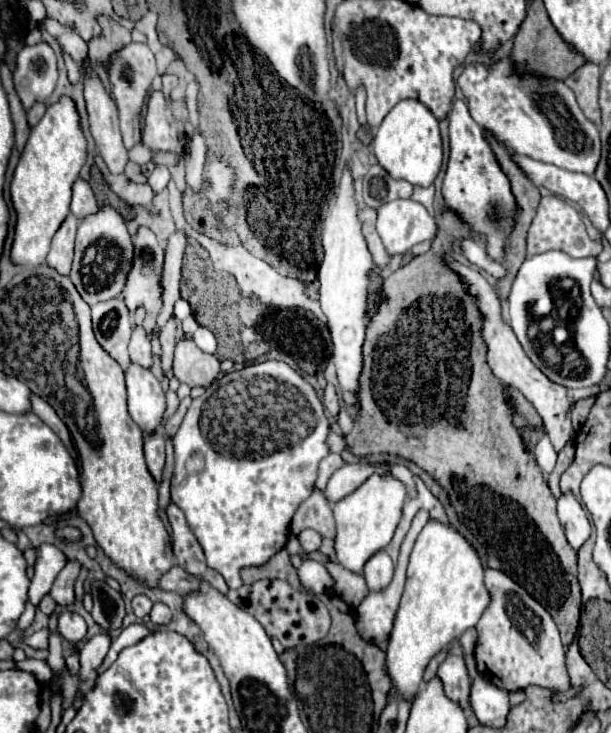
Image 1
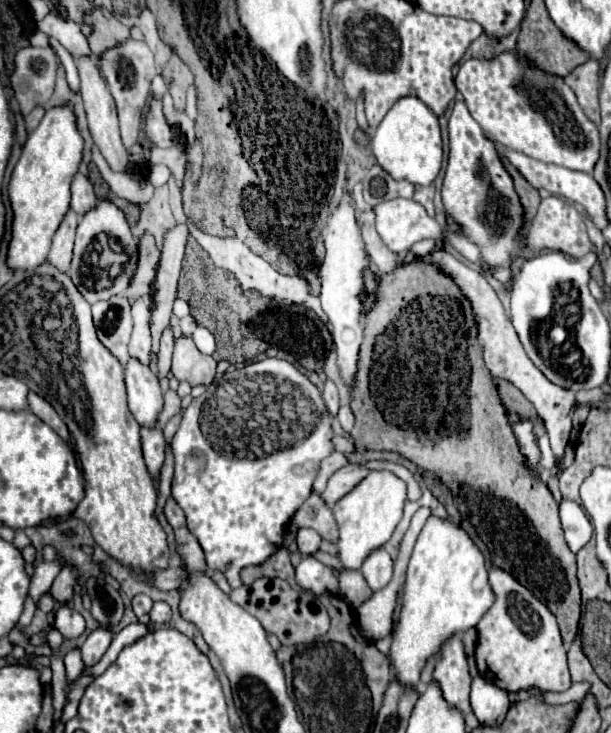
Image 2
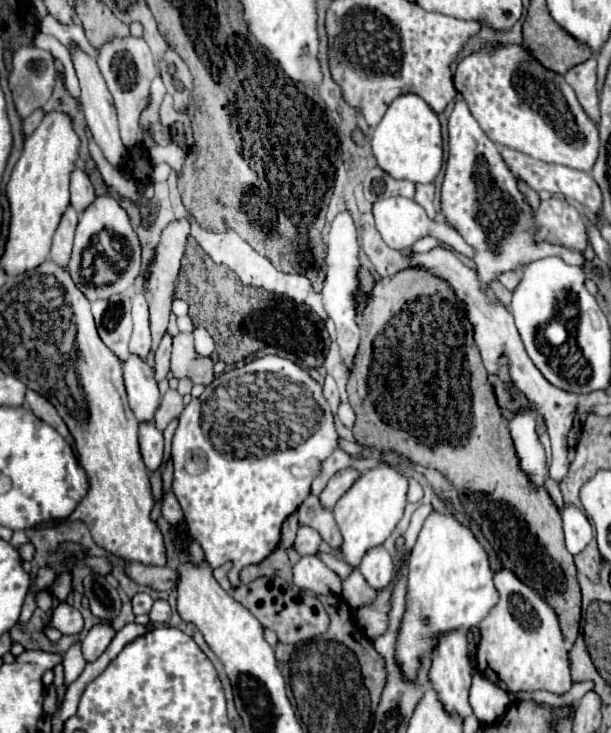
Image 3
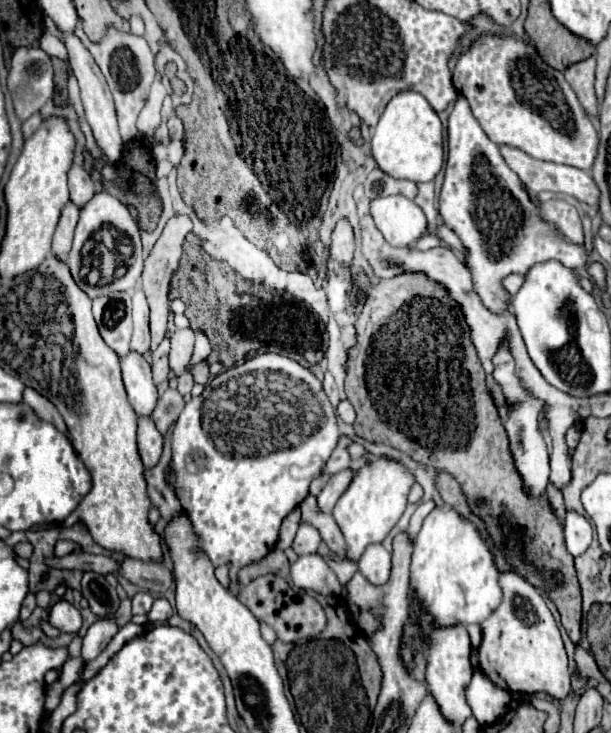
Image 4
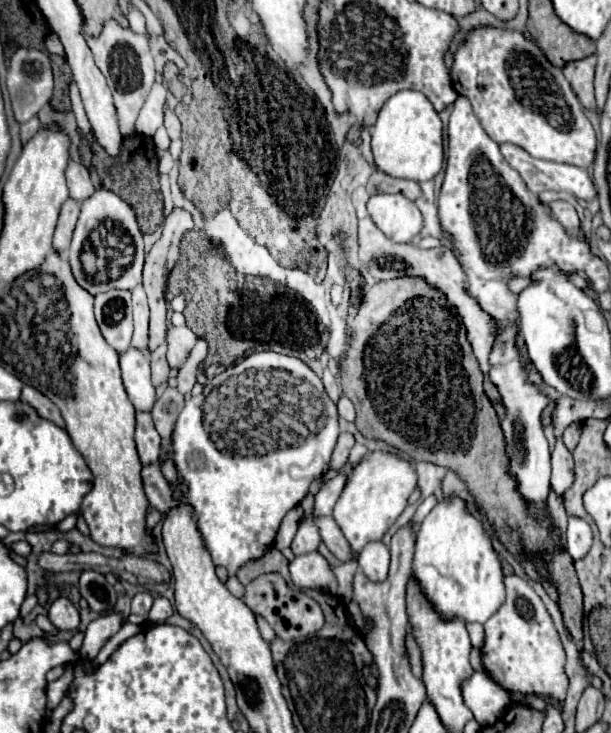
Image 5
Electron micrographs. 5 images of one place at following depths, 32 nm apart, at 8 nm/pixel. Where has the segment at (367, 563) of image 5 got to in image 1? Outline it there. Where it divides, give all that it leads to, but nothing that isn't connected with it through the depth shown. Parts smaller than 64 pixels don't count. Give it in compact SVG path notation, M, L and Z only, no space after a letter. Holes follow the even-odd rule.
M376 552L376 556L372 556L372 560L368 560L364 566L362 574L370 592L380 592L392 582L394 564L386 552Z

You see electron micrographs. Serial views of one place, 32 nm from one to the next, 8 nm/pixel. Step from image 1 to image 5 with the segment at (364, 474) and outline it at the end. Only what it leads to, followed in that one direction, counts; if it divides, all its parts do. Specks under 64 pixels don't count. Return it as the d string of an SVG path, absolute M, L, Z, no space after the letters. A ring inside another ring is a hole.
M340 472L322 486L322 490L316 494L316 502L314 502L314 512L318 516L332 514L332 508L334 508L336 500L340 498L340 494L342 494L342 490L346 486L346 480L348 480L348 474Z

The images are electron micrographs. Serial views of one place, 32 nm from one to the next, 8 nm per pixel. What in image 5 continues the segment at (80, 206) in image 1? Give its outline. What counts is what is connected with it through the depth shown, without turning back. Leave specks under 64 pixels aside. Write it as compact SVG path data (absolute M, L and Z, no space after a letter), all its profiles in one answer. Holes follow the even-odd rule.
M70 162L68 170L66 170L66 178L68 178L70 198L74 198L78 202L84 202L86 198L90 198L94 194L94 184L90 180L90 174L82 164Z

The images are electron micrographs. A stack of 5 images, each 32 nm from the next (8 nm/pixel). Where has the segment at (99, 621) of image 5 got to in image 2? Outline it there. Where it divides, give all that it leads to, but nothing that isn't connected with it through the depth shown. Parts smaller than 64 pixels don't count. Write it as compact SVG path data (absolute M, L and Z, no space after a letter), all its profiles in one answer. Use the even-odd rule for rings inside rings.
M98 628L96 632L92 632L86 642L82 644L80 652L82 652L82 662L84 662L84 672L94 666L96 662L100 662L100 658L106 654L108 646L110 646L112 634L106 628Z

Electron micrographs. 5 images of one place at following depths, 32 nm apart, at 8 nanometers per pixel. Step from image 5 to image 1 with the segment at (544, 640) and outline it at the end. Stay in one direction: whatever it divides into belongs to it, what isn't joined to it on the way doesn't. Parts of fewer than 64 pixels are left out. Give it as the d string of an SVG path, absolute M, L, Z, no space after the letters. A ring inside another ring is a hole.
M486 568L484 570L484 586L490 592L490 604L476 624L476 630L478 630L478 644L476 644L478 672L488 682L492 682L498 688L504 688L508 692L522 690L530 684L536 684L540 688L570 688L566 666L564 666L566 648L560 642L560 634L558 634L558 628L556 628L552 616L524 588L520 588L512 578L508 578L500 570Z

